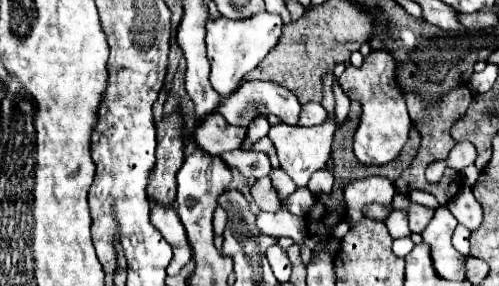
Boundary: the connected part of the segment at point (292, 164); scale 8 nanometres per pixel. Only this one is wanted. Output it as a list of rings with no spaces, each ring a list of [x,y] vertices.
[[[326,75],[324,79],[324,103],[326,103],[326,109],[330,113],[330,119],[328,123],[322,123],[318,127],[300,127],[300,125],[288,125],[288,123],[276,123],[270,127],[270,133],[268,137],[272,139],[276,151],[278,151],[278,159],[280,159],[280,169],[298,185],[306,185],[308,179],[312,177],[314,171],[322,169],[330,157],[330,145],[332,145],[332,137],[334,137],[334,131],[336,131],[336,125],[334,125],[334,95],[332,95],[332,81],[334,81],[334,75]]]

